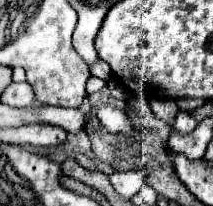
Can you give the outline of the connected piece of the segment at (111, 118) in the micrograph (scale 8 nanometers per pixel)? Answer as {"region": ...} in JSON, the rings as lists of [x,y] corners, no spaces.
{"region":[[[101,105],[97,109],[97,117],[111,131],[133,131],[135,129],[135,125],[129,121],[129,117],[125,115],[125,111],[119,111],[115,107]]]}

